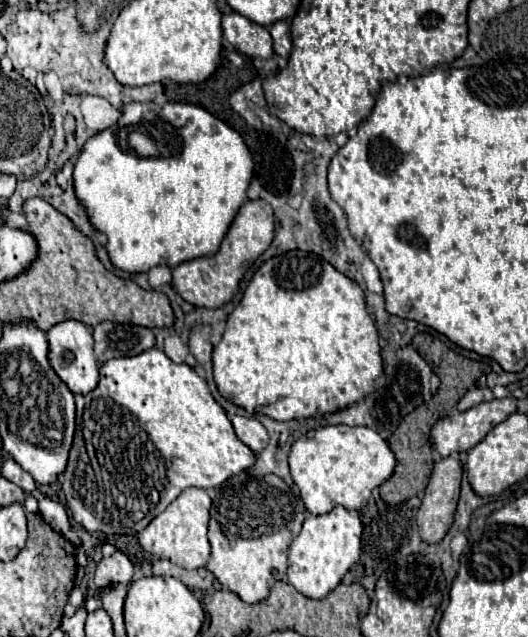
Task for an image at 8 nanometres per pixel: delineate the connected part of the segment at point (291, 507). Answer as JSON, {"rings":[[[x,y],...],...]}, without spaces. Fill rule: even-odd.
{"rings":[[[235,475],[223,483],[219,505],[213,509],[209,523],[211,557],[207,569],[245,603],[259,603],[269,595],[275,581],[285,577],[287,551],[291,541],[299,535],[303,521],[305,505],[283,479],[277,475]]]}

